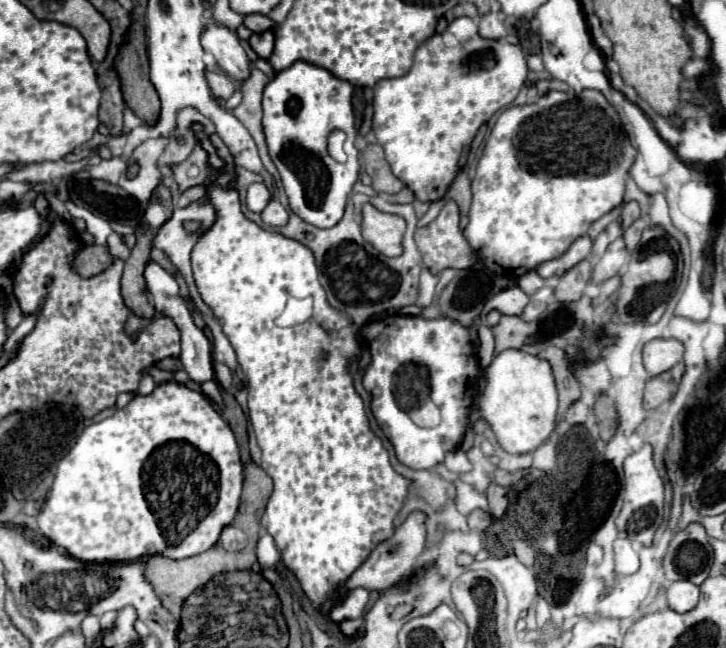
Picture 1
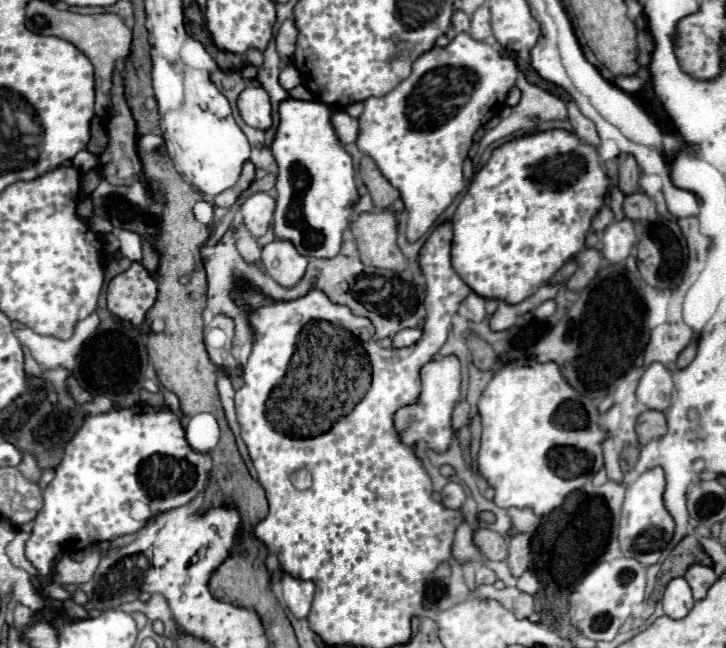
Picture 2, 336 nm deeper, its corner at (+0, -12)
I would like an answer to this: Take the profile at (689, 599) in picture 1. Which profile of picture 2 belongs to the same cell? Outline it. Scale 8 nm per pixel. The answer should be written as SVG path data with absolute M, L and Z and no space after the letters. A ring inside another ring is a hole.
M684 578L670 580L666 590L664 590L662 604L664 604L666 616L684 618L690 612L690 608L694 606L694 598L692 598L692 592L688 588L688 582Z

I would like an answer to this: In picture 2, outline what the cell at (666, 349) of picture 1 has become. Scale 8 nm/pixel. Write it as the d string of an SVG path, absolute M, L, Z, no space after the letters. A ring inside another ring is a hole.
M654 362L646 368L644 376L640 378L638 390L636 390L636 398L652 410L666 410L670 406L670 394L674 388L674 380L672 380L672 372L660 364Z

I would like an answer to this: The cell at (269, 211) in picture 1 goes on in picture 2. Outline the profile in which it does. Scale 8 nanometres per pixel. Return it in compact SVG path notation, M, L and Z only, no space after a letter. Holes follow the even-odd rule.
M272 240L262 248L262 264L268 274L282 286L294 286L308 264L308 258L302 256L290 240Z

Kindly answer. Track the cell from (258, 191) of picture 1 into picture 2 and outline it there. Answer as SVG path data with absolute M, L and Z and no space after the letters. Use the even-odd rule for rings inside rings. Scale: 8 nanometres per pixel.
M256 192L240 206L240 212L248 230L254 236L262 236L266 234L274 218L274 198L266 192Z

